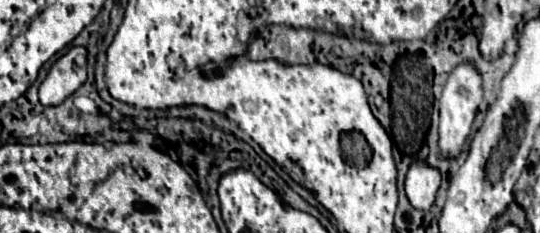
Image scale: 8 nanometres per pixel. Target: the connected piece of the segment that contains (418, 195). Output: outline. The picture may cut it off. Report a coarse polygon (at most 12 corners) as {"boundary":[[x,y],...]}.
{"boundary":[[414,159],[404,179],[410,205],[434,205],[442,175]]}

